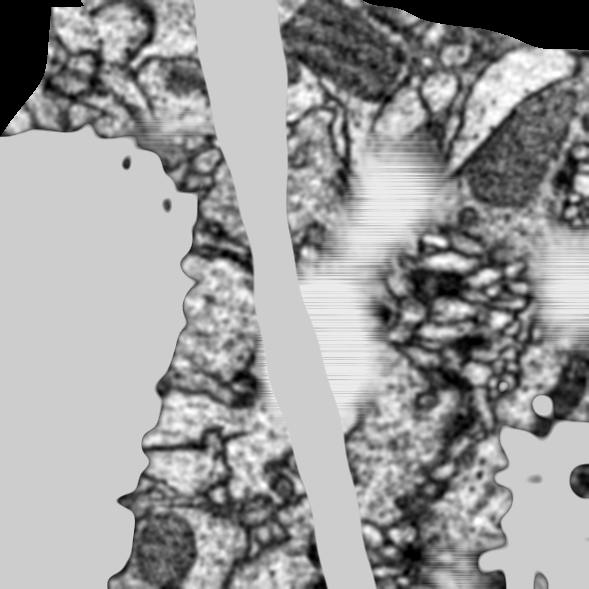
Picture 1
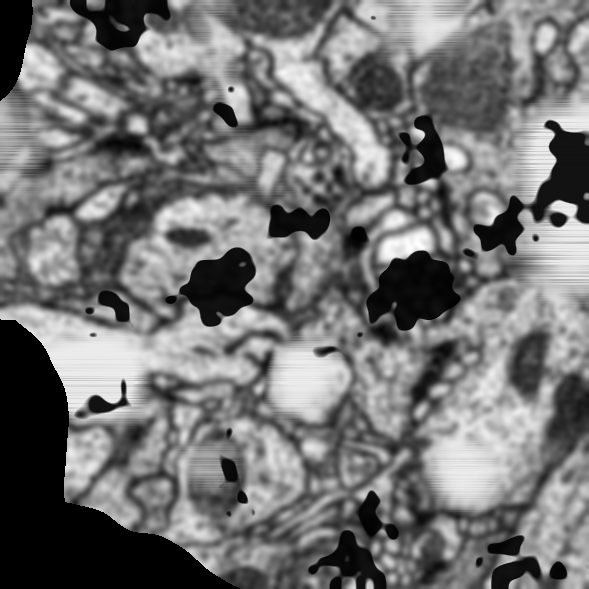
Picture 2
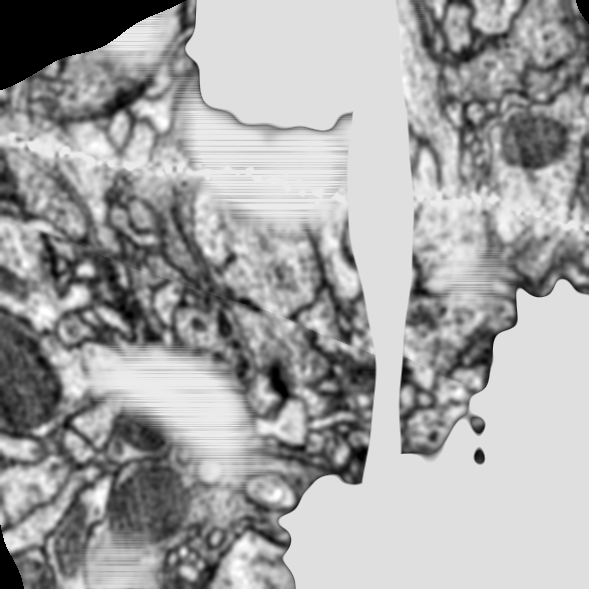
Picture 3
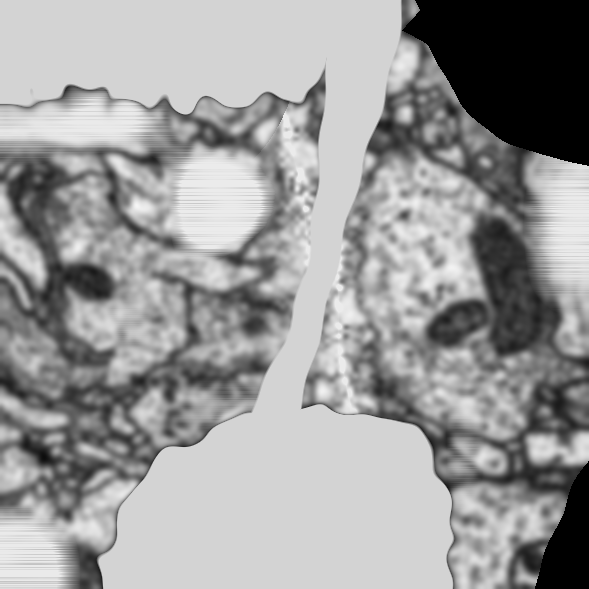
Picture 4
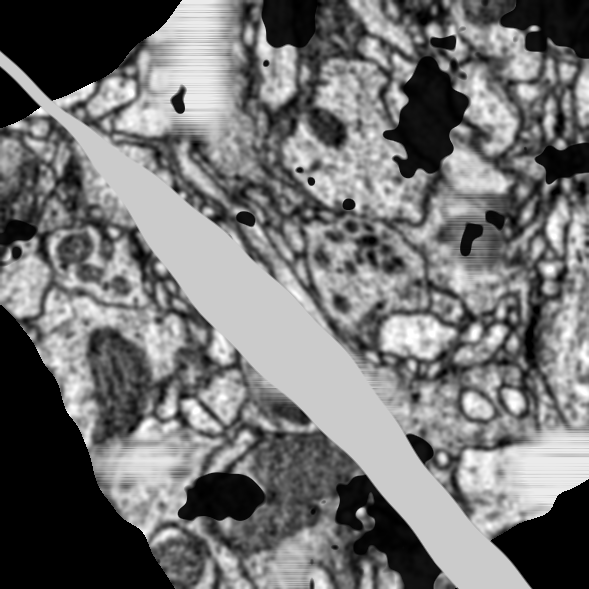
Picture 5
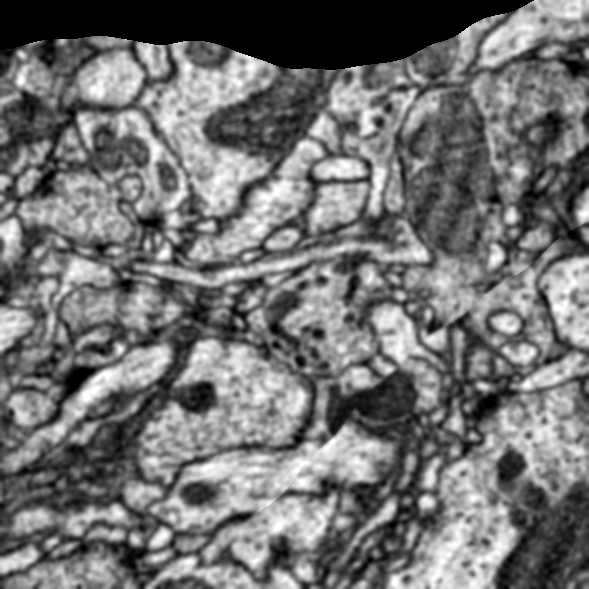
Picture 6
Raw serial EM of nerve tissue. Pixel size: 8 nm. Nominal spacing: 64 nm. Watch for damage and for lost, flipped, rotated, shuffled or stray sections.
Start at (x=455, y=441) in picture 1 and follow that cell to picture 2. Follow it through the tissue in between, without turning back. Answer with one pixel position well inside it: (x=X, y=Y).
(x=436, y=391)

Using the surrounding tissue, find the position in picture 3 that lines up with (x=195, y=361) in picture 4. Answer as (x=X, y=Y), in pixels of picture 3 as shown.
(x=250, y=333)

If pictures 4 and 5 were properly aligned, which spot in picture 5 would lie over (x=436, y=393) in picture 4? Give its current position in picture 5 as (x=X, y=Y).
(x=558, y=363)

